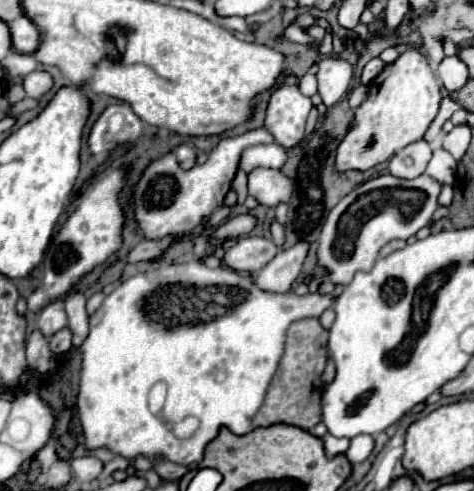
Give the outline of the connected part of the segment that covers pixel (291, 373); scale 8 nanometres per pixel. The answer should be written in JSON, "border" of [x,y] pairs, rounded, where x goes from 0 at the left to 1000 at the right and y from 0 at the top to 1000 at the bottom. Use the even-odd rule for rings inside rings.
{"border":[[[633,650],[608,666],[603,711],[599,711],[599,723],[591,731],[591,747],[582,756],[582,768],[574,772],[570,796],[557,813],[557,825],[549,829],[540,849],[532,853],[536,870],[599,862],[599,866],[620,866],[620,870],[633,870],[641,878],[654,878],[679,857],[675,809],[679,809],[684,780],[675,768],[679,768],[688,727],[692,727],[688,711],[679,707],[688,699],[692,699],[692,674],[688,670],[675,674],[671,650]],[[667,784],[671,784],[671,809],[662,804]]]}

